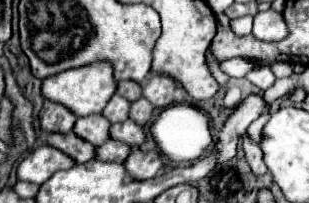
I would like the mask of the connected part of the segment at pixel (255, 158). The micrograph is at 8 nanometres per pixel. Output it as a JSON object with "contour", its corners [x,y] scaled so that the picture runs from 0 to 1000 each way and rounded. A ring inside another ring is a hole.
{"contour":[[[793,670],[793,680],[786,680],[786,739],[793,739],[793,768],[799,768],[799,798],[806,798],[812,837],[819,837],[832,867],[864,857],[864,818],[851,808],[851,749],[845,749],[838,709]]]}

